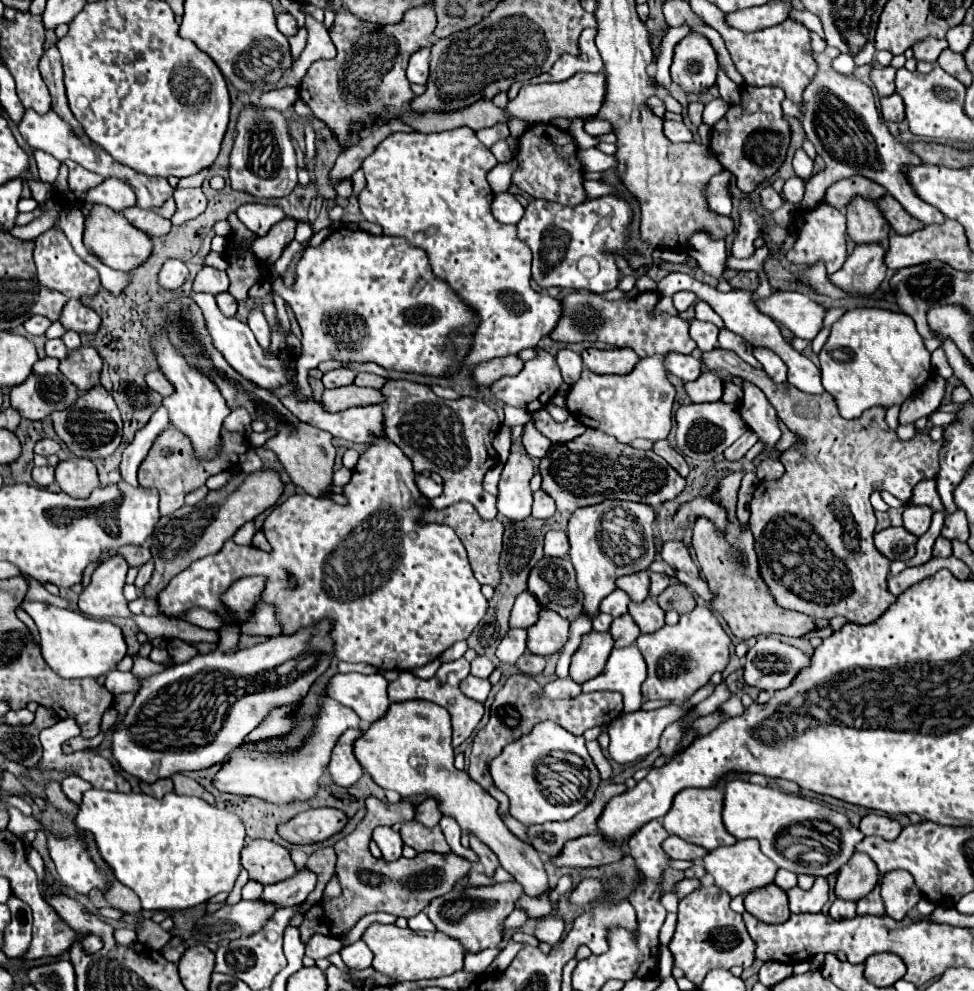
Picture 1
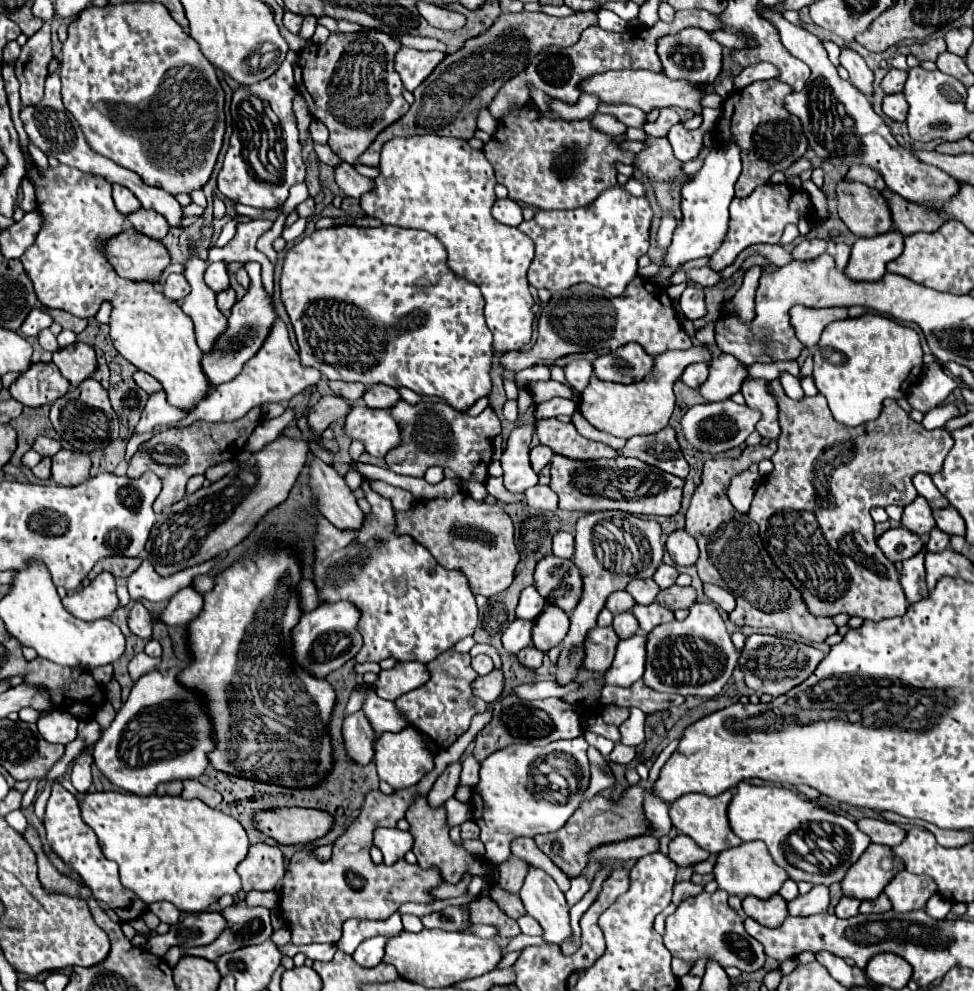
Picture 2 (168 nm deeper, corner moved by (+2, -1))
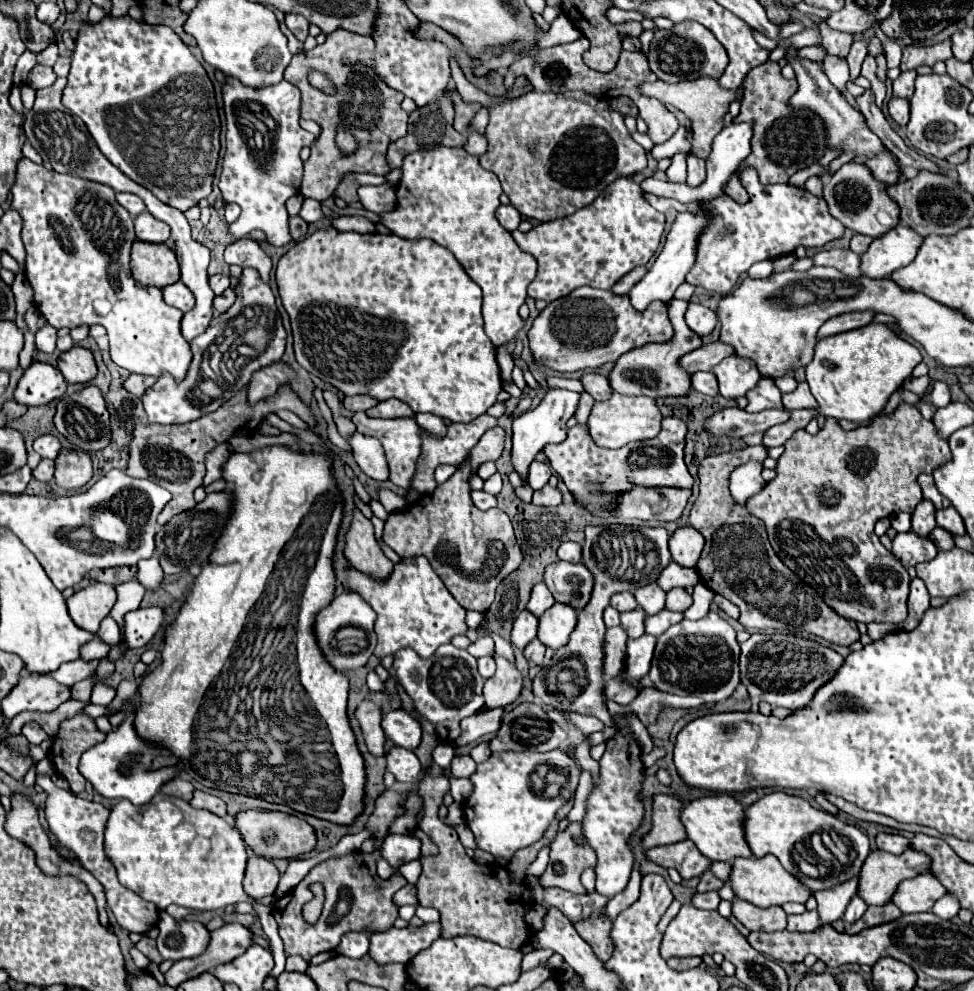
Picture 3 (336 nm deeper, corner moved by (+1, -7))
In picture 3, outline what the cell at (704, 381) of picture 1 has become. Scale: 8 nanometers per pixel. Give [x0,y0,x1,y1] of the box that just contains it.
[713,356,761,400]

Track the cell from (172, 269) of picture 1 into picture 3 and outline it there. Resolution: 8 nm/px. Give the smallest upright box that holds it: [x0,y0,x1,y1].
[163,280,195,312]

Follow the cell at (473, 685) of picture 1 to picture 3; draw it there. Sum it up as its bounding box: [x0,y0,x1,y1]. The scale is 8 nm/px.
[483,654,521,708]

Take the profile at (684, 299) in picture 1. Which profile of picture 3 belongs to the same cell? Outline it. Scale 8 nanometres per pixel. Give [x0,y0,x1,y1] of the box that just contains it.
[685,302,717,336]

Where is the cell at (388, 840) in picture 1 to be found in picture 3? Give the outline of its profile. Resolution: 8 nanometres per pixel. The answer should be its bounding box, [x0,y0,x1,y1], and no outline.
[381,834,421,868]

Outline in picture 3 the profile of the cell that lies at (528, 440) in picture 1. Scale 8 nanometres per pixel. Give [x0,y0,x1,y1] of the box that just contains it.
[529,460,551,490]

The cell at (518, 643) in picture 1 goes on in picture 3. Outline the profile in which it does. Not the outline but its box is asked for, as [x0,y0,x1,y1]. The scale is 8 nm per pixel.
[511,610,537,650]

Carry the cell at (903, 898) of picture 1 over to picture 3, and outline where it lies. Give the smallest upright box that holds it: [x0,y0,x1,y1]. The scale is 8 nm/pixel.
[891,874,945,914]

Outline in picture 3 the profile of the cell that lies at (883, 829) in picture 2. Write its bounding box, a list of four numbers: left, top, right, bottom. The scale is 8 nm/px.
[875,832,909,854]

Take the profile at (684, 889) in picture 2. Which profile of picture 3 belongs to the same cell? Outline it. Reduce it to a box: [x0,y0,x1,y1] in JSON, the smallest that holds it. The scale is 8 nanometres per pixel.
[691,892,721,910]

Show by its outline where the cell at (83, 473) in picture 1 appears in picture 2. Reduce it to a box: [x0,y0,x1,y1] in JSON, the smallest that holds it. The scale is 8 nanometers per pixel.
[52,450,90,486]

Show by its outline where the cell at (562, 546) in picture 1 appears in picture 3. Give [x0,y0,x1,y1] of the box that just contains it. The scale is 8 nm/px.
[557,542,581,562]

